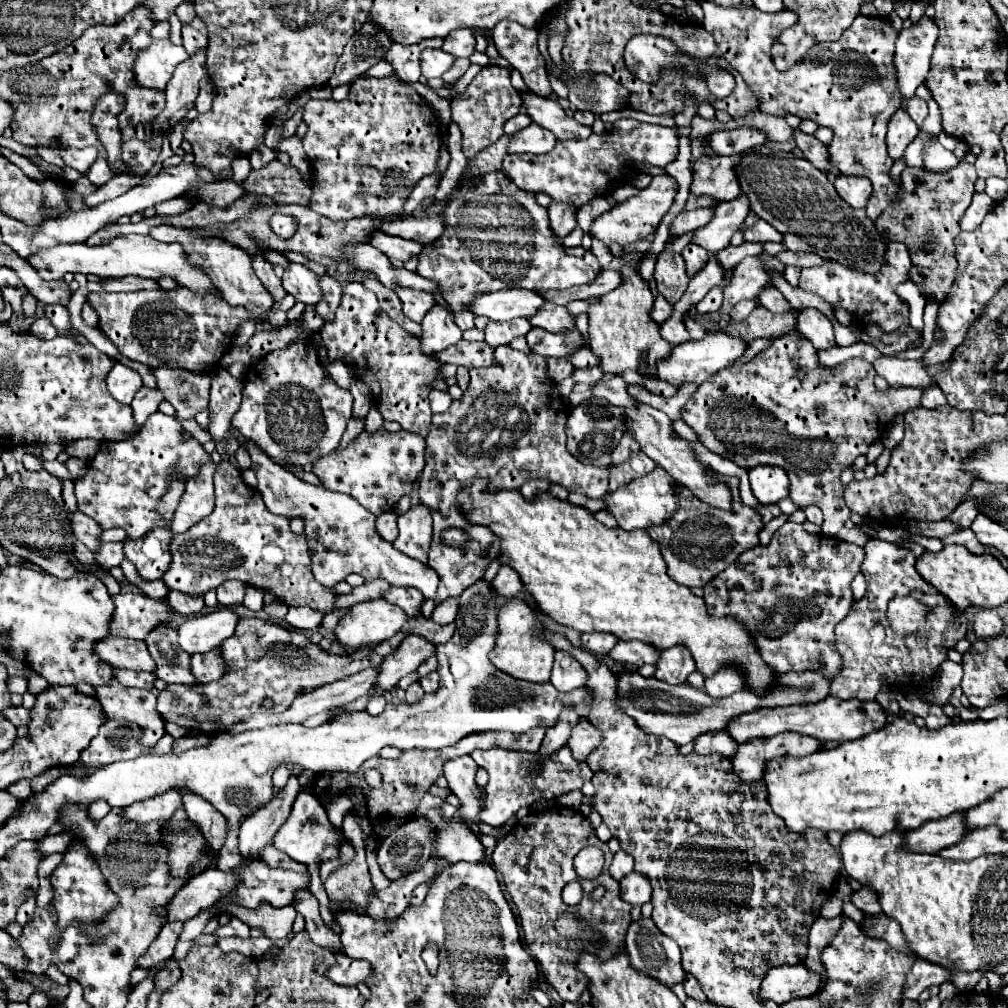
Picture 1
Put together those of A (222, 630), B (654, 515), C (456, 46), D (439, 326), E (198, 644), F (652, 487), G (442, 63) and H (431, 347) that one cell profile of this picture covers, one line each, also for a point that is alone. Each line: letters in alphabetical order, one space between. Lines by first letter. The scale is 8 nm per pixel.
A E
B F
C
D H
G

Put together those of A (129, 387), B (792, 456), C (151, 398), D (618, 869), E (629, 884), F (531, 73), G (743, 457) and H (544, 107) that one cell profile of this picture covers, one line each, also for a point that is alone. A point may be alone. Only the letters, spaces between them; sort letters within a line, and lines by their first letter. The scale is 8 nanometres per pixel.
A
B G
C
D
E
F
H

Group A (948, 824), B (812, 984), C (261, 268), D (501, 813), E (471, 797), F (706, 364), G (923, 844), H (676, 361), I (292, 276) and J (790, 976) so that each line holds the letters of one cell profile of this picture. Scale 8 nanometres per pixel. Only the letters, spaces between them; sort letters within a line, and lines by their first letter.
A G
B J
C
D
E
F H
I

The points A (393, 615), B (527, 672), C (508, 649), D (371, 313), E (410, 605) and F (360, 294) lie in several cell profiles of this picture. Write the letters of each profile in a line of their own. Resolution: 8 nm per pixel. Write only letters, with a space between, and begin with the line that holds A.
A
B C
D F
E

